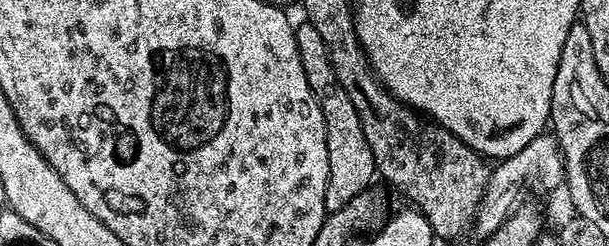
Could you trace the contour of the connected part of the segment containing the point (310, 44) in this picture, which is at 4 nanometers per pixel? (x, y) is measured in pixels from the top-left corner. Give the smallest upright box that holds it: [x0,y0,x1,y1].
[294,23,376,213]

